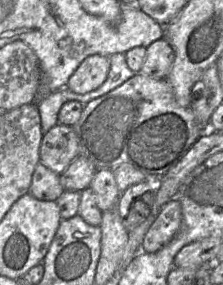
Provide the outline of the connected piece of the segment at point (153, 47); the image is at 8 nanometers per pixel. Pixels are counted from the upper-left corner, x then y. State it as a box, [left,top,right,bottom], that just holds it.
[136,39,174,79]

